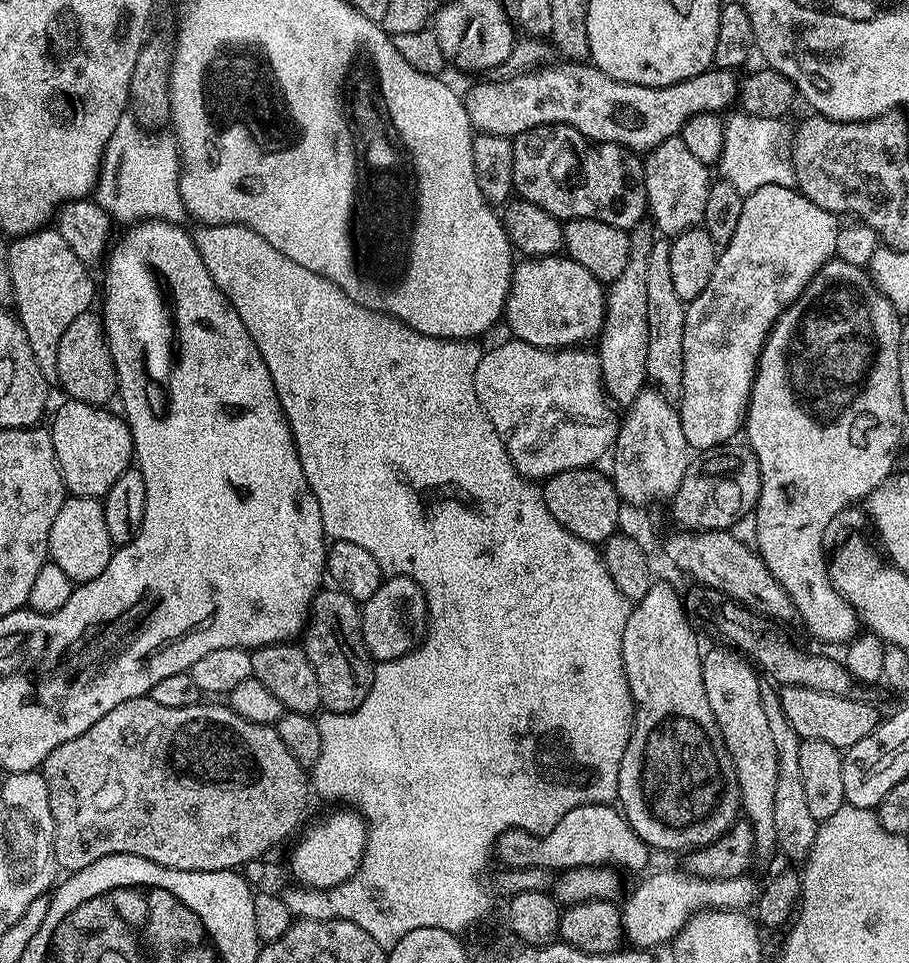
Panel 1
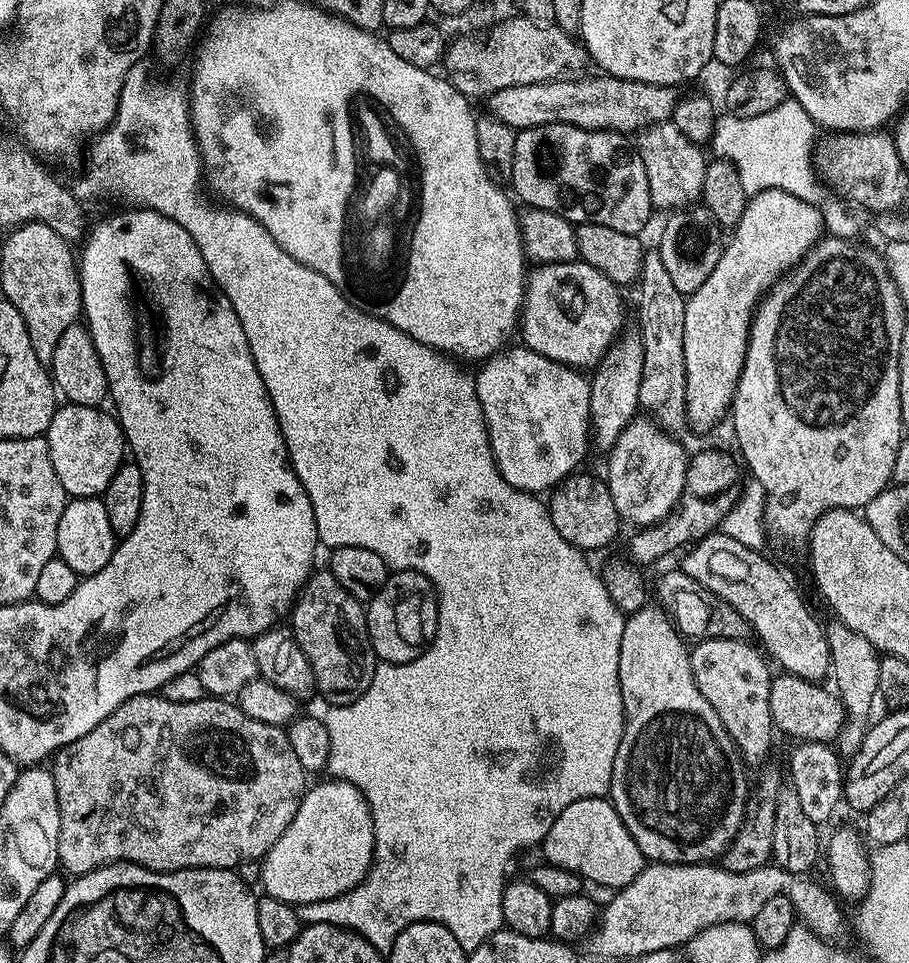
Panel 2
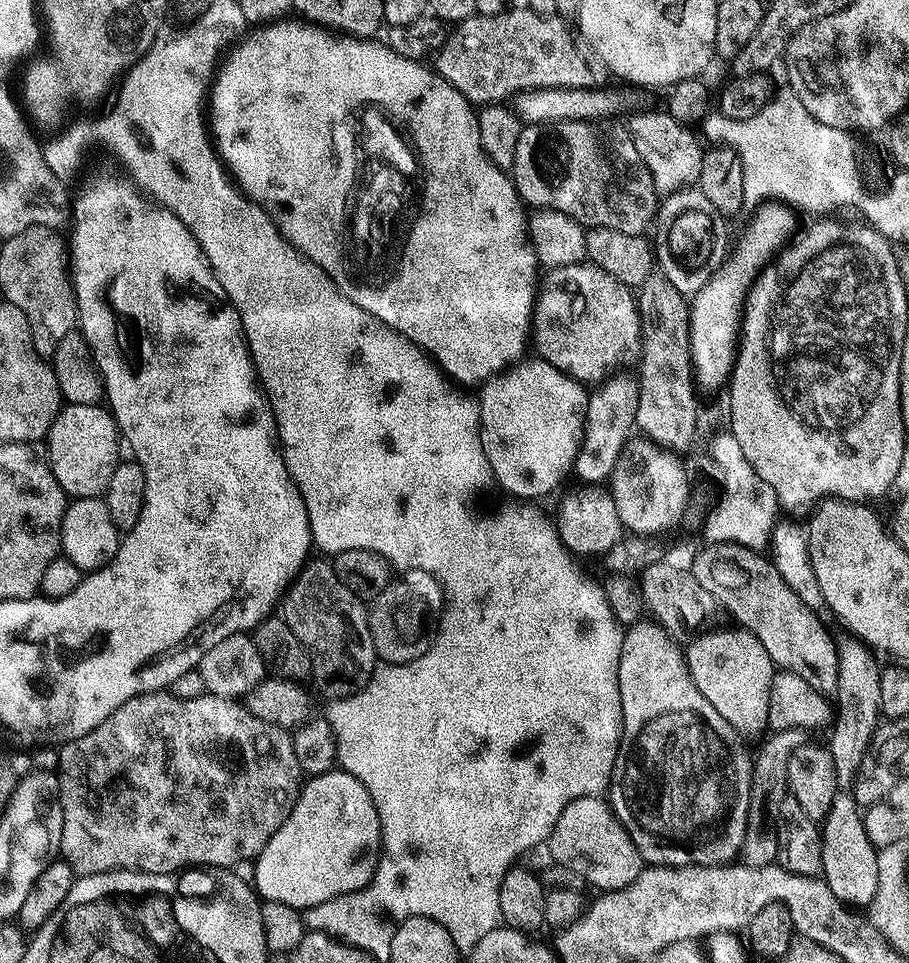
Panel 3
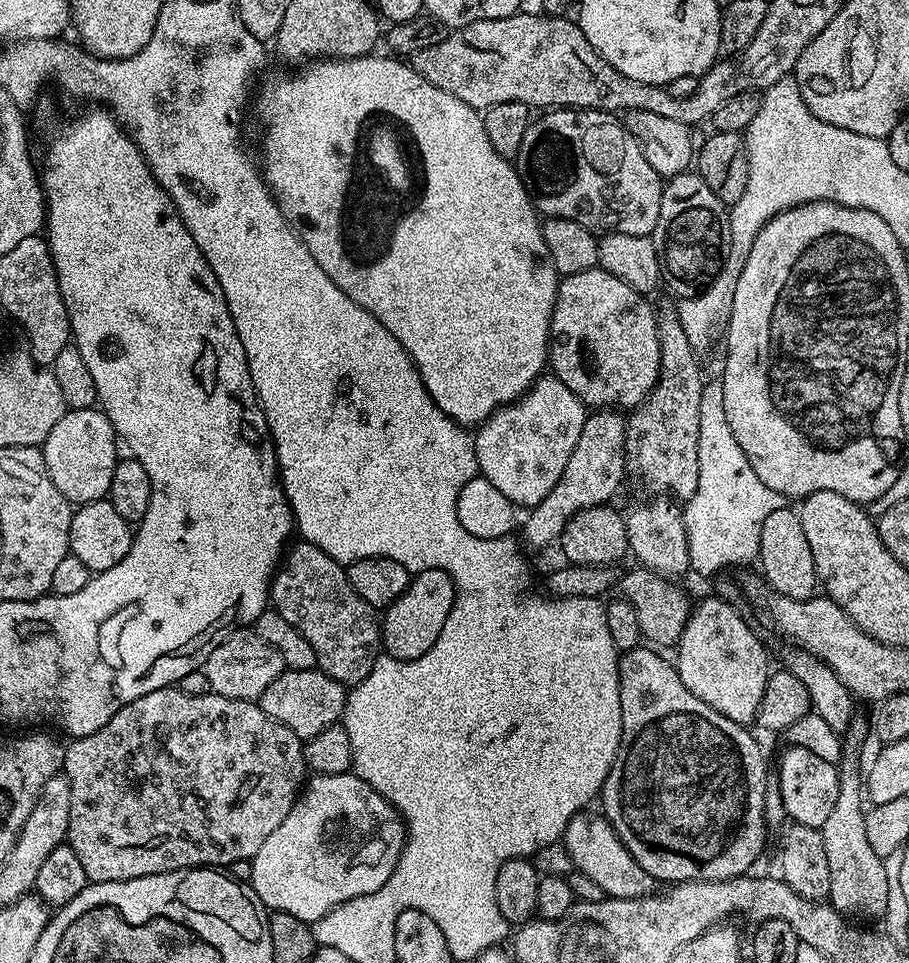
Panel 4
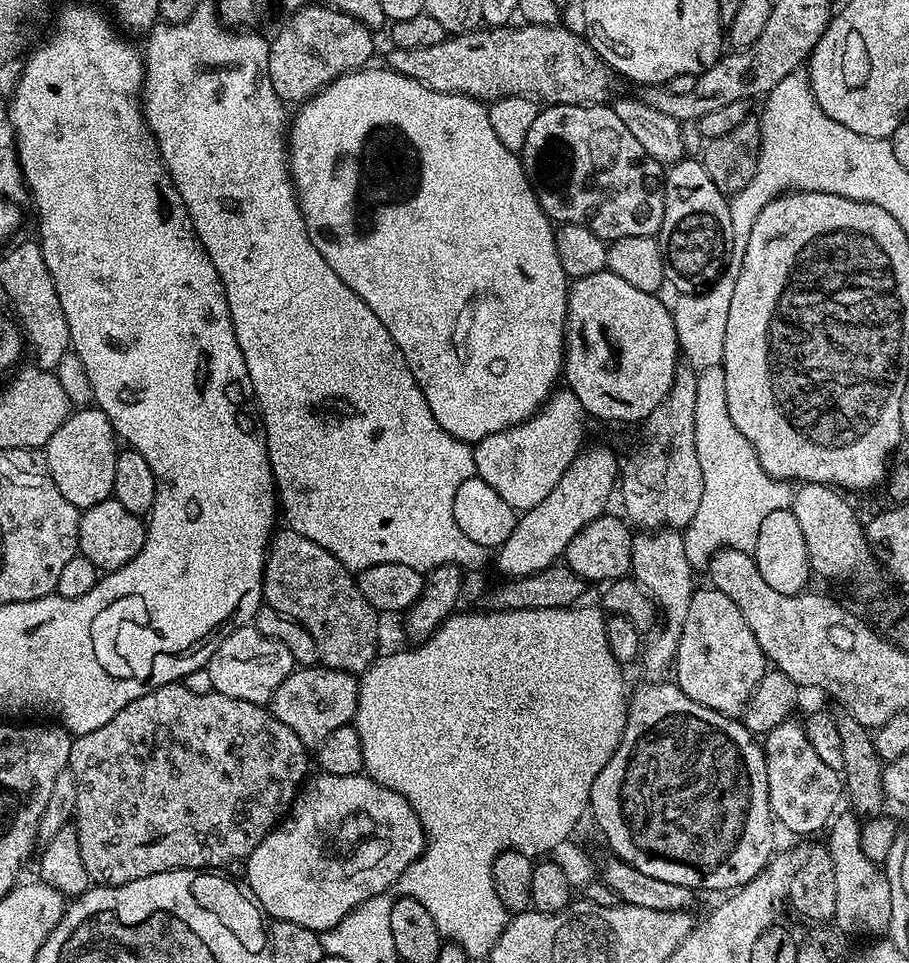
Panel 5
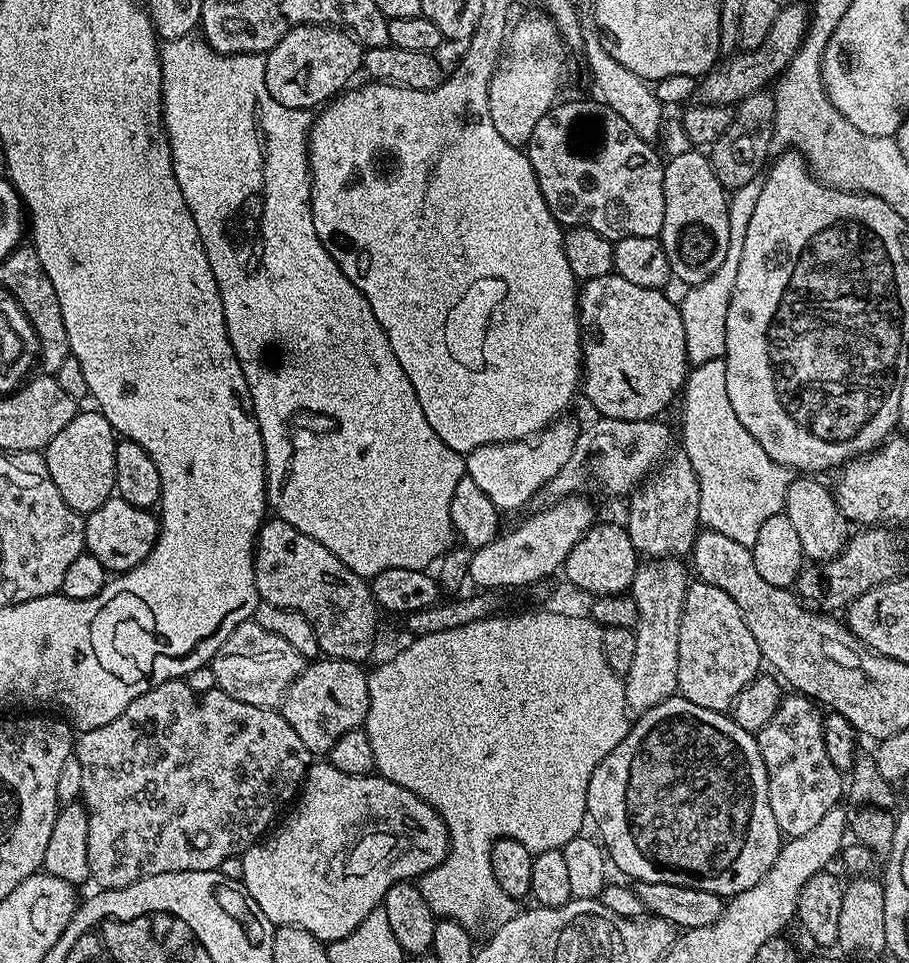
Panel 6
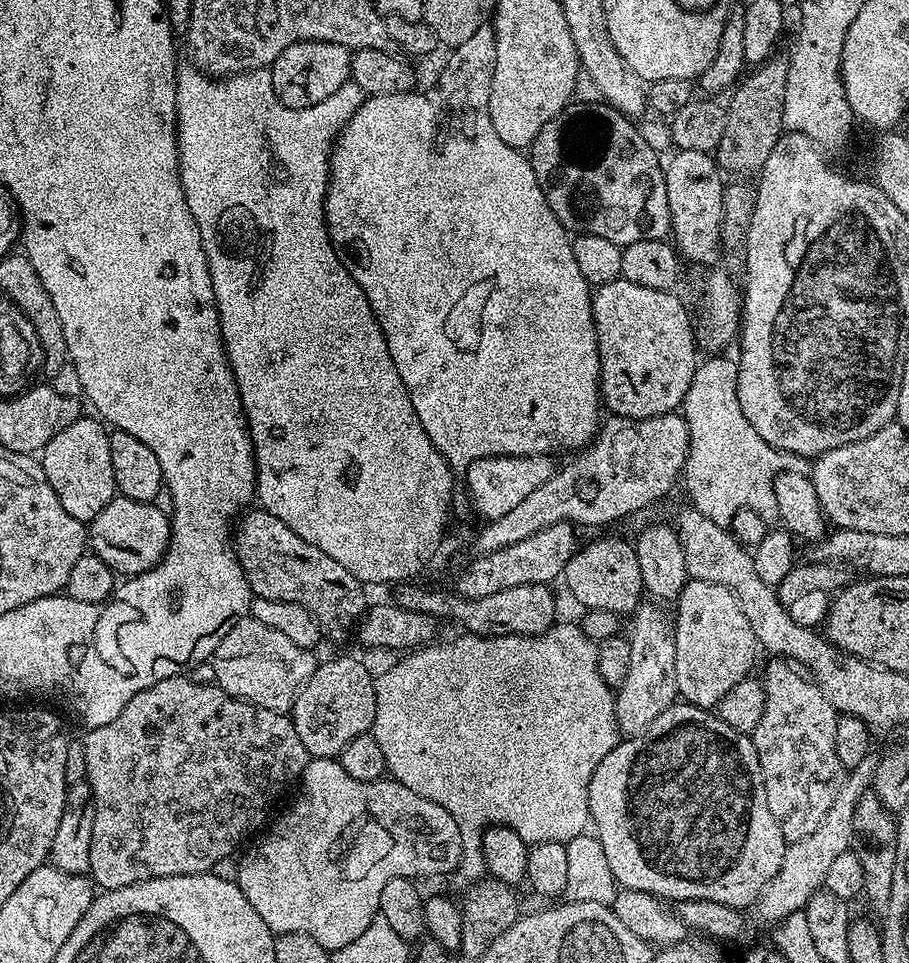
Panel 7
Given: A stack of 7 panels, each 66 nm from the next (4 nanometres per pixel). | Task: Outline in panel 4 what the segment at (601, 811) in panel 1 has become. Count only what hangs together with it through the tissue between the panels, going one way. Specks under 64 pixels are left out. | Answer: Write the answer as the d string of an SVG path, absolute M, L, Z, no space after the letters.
M581 810L566 826L562 837L564 848L572 859L573 869L590 878L604 891L605 897L617 900L618 898L642 898L653 895L657 891L658 882L626 850L626 846L612 829L612 823L602 814L596 816L592 810Z

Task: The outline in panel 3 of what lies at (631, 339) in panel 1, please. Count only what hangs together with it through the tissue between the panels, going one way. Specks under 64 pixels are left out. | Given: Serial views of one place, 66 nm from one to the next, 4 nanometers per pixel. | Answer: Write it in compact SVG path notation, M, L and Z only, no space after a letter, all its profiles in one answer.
M633 379L626 381L625 384L612 383L616 382L605 383L588 398L584 415L584 437L580 440L580 449L574 465L574 476L577 476L581 480L580 484L584 486L600 486L611 477L622 450L636 428L639 383Z

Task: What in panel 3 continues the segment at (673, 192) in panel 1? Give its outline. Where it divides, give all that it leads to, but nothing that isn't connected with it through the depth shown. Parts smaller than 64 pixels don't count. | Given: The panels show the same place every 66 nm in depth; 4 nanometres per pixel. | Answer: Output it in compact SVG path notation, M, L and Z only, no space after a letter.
M660 110L640 112L637 116L630 117L628 124L626 123L626 131L634 142L634 150L642 154L646 170L650 170L650 178L654 178L657 193L676 192L679 188L687 188L697 183L705 149L700 148L701 141L698 136L696 141L689 125L680 124L667 110Z

